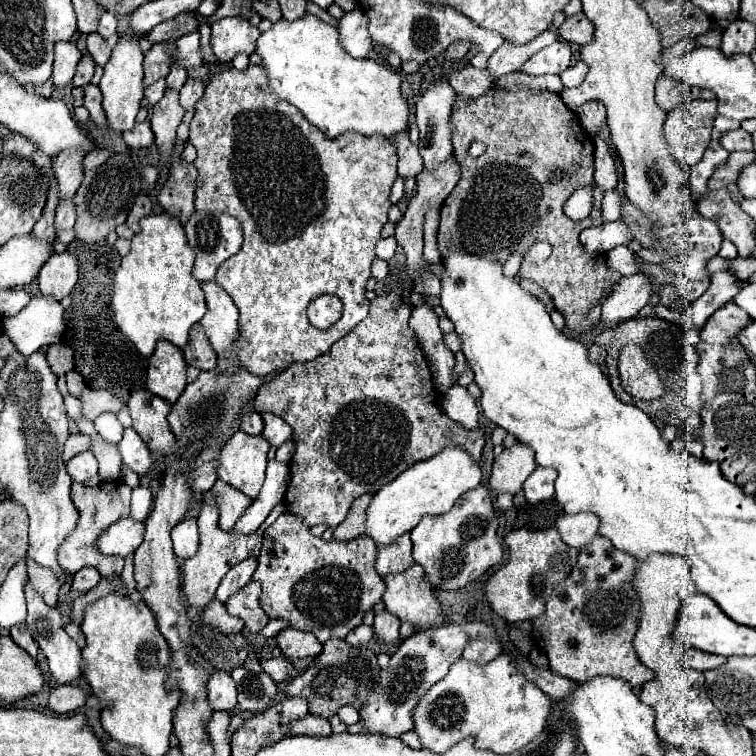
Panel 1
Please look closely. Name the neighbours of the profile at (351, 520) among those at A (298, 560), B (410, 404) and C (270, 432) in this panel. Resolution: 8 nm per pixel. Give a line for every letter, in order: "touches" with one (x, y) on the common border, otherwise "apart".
A: touches (348, 540)
B: touches (350, 507)
C: apart

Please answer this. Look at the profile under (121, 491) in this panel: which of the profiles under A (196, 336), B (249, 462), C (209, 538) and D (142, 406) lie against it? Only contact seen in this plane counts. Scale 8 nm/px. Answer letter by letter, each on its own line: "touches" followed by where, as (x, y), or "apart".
A: apart
B: apart
C: apart
D: apart

